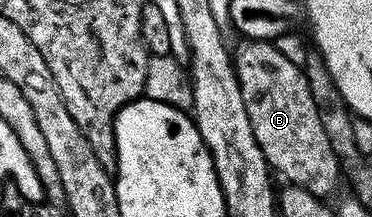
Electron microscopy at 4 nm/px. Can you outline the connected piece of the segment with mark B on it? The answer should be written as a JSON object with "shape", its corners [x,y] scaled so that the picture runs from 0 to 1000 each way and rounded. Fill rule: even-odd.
{"shape":[[[653,184],[642,217],[629,217],[626,281],[632,346],[648,387],[648,461],[659,461],[659,516],[669,516],[669,571],[680,571],[680,627],[691,664],[702,664],[702,700],[718,724],[718,760],[742,806],[750,802],[785,857],[820,866],[836,899],[882,917],[917,834],[914,747],[884,664],[874,590],[863,581],[852,484],[841,470],[841,438],[817,309],[788,295],[788,276],[766,276],[747,221],[718,184]]]}

